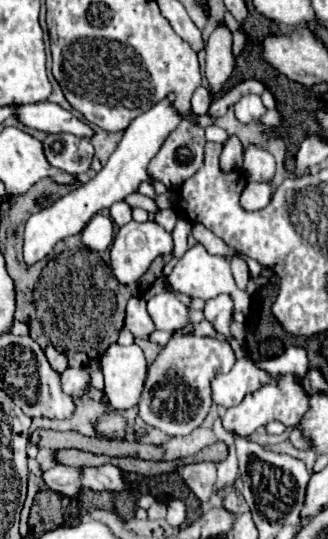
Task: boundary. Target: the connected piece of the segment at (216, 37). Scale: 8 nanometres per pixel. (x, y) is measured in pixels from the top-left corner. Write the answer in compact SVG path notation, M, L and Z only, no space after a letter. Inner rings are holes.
M222 24L206 42L206 78L210 92L218 92L230 78L234 68L232 56L232 32Z

